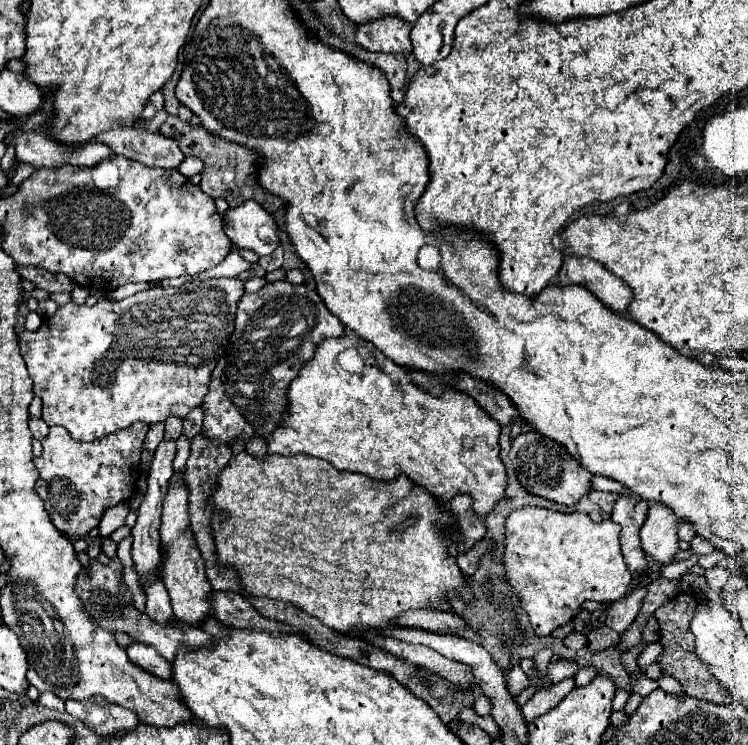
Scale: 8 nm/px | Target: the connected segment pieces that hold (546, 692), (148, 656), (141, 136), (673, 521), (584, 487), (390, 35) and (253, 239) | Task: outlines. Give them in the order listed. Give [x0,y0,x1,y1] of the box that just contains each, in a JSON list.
[[521,678,575,722],[127,642,171,680],[93,128,185,168],[639,504,679,564],[509,430,593,506],[355,20,413,54],[223,200,280,256]]

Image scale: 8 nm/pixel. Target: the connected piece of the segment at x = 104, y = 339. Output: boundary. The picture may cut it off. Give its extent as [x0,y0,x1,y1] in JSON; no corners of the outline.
[17,278,245,442]

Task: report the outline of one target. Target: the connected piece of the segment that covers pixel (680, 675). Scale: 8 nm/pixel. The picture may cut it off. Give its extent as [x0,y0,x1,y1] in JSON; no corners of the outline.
[655,592,731,704]

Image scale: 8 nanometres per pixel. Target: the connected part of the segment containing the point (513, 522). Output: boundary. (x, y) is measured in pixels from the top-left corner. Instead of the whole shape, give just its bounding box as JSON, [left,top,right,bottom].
[503,506,631,636]

